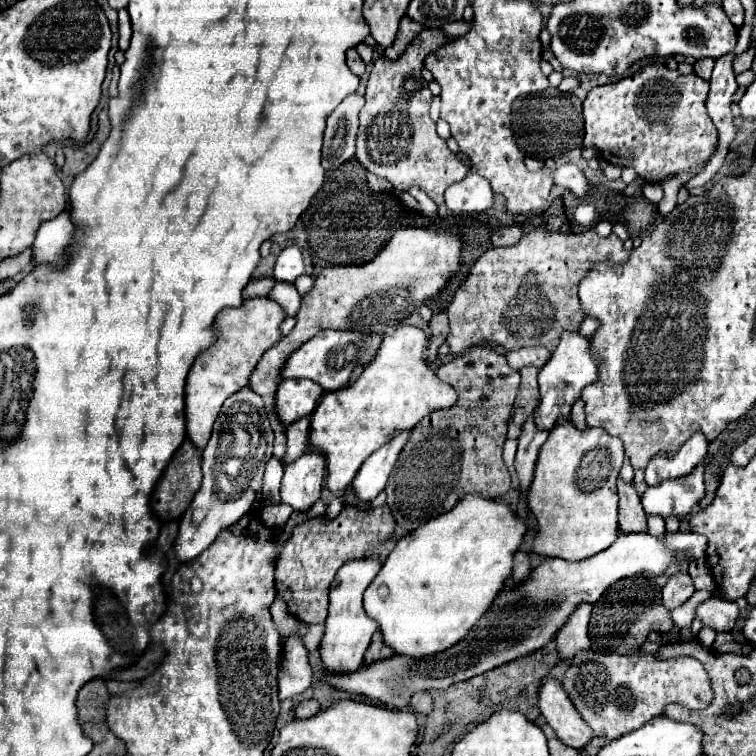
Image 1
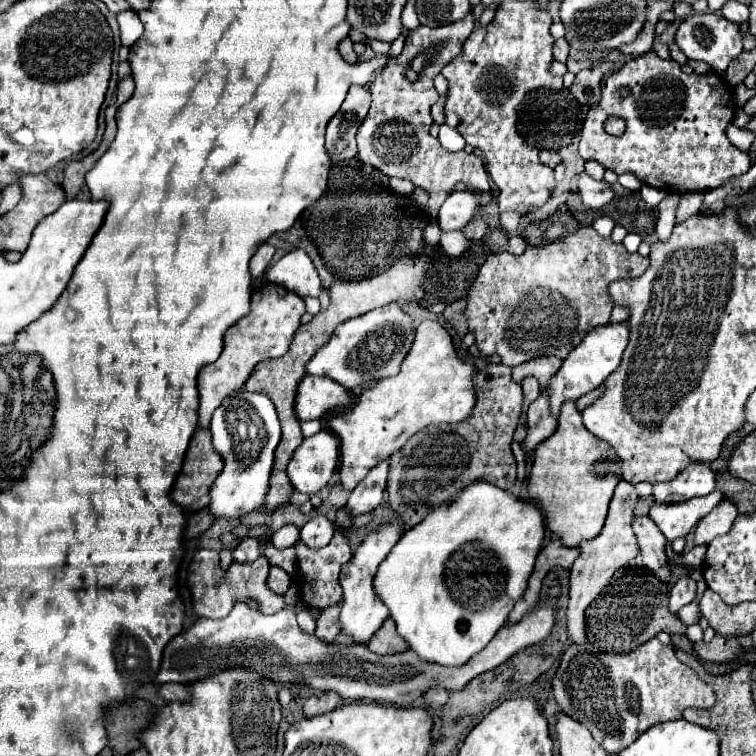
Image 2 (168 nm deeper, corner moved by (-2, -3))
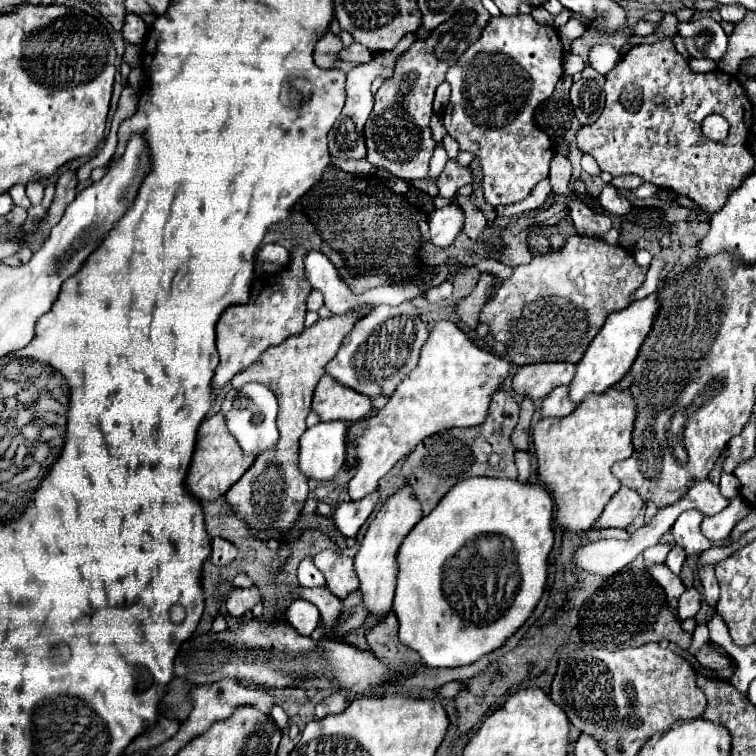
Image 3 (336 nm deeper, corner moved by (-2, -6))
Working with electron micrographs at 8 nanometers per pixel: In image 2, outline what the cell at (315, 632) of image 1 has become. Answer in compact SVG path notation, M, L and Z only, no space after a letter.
M340 604L326 608L326 612L322 612L318 616L318 626L316 626L316 638L322 642L334 642L338 636L338 612L340 612Z

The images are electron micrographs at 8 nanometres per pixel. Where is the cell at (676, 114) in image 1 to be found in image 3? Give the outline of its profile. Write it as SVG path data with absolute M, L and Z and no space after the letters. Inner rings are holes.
M672 39L656 41L652 45L634 45L606 75L604 91L606 107L602 115L596 123L582 127L576 135L578 149L592 155L598 161L600 171L608 171L612 177L638 175L646 183L690 197L708 215L722 209L728 195L752 173L754 155L748 151L748 135L752 131L754 105L750 103L746 89L738 77L730 77L720 69L694 73L688 65L688 59L676 51ZM710 113L718 113L730 123L730 133L720 143L704 137L700 131L702 119Z

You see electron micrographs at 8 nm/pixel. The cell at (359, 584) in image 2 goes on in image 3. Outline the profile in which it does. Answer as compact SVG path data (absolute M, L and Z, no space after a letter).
M402 485L394 495L390 495L384 503L374 521L370 523L364 541L360 545L360 551L356 555L354 567L356 575L360 579L360 591L364 593L364 605L368 611L376 615L386 615L392 609L392 599L394 599L394 589L396 589L396 575L398 575L398 565L396 565L396 555L398 549L404 541L404 537L412 531L412 527L422 519L422 507L414 499L410 487Z

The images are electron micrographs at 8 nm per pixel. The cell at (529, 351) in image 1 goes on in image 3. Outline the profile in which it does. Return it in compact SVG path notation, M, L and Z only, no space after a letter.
M536 363L518 367L512 387L518 395L534 401L544 399L554 387L568 385L574 379L574 363Z

